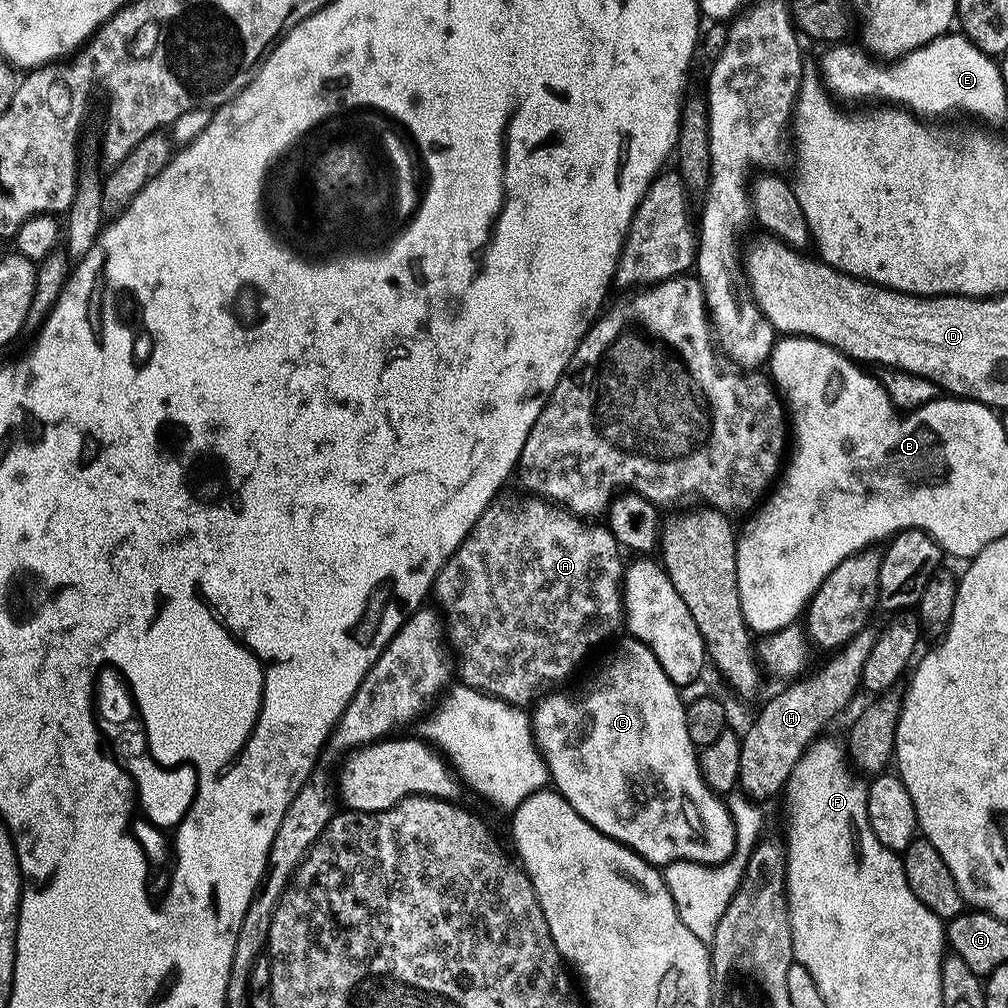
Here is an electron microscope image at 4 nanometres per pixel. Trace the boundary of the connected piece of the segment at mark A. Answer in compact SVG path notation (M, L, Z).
M523 495L517 500L497 498L488 505L487 510L480 515L478 522L460 543L458 550L441 566L434 585L434 600L436 596L437 602L440 603L439 611L446 625L447 639L454 652L454 647L456 647L455 655L458 659L455 661L454 668L458 673L459 683L479 689L481 692L488 693L489 696L496 696L515 706L524 706L527 700L535 701L545 691L544 684L559 685L556 683L566 679L583 662L584 655L591 648L596 648L603 640L610 639L615 634L616 627L621 627L622 577L626 567L625 561L620 561L620 555L622 555L620 545L617 544L614 534L609 532L603 523L589 522L577 516L576 513L568 511L567 508L557 506L539 495Z

